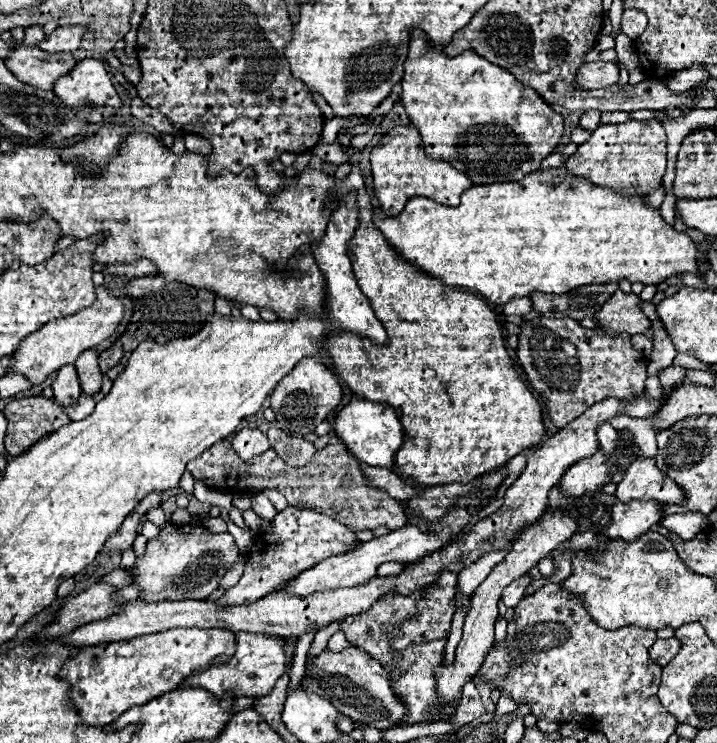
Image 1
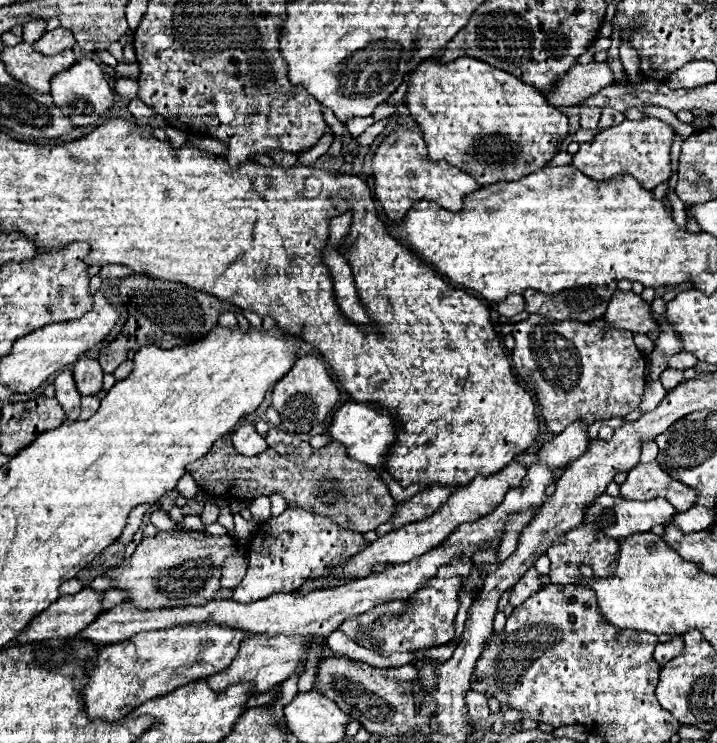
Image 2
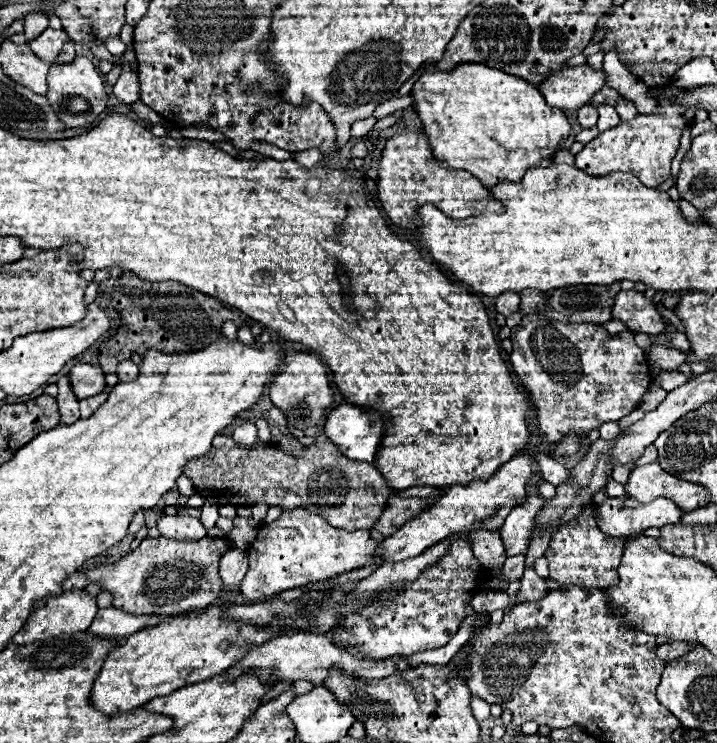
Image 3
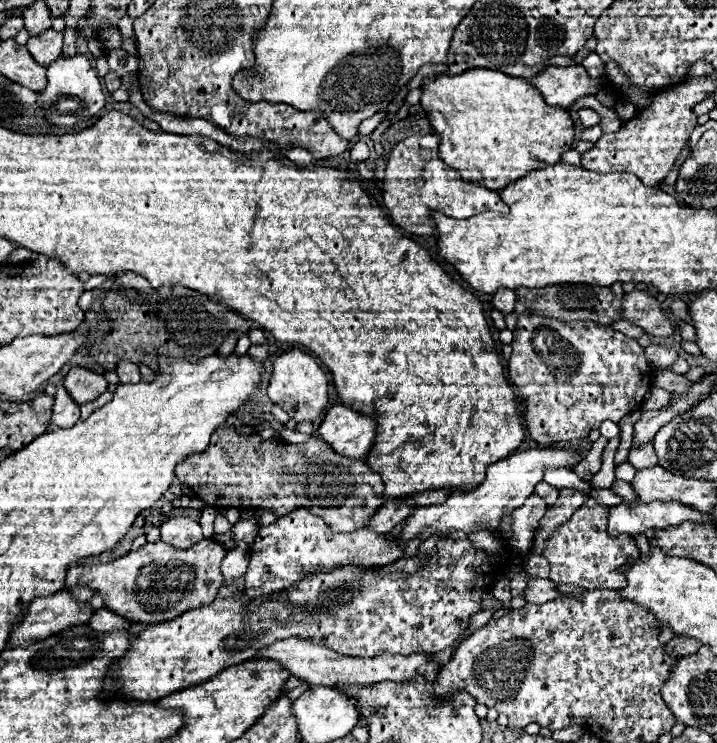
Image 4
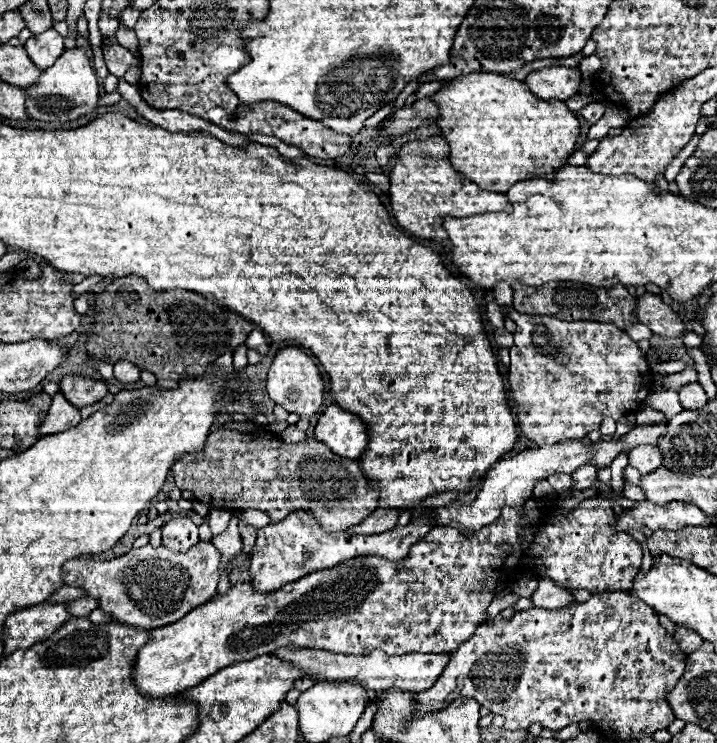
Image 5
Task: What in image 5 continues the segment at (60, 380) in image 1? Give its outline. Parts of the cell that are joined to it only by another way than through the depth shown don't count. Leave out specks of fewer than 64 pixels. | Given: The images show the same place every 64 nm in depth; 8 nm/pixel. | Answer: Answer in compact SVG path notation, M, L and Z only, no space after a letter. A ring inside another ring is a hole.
M58 392L52 398L52 406L50 406L48 414L46 414L46 420L40 426L40 436L68 430L68 428L76 426L80 420L82 420L80 418L80 412L72 404L68 404L66 398Z

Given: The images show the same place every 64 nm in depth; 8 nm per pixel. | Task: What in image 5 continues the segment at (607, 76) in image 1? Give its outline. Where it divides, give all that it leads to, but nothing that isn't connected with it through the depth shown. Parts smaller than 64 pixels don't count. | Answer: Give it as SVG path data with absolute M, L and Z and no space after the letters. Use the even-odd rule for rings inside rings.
M552 66L552 68L542 68L536 72L530 72L522 82L526 88L544 100L566 100L578 92L582 74L576 68L562 68L562 66Z

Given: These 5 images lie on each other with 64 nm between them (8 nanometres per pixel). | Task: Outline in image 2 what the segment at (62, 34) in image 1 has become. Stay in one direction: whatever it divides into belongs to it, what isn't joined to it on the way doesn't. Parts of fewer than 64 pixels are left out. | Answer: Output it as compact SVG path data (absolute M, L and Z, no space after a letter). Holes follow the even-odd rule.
M56 28L46 32L40 40L36 40L34 50L44 54L44 56L54 56L58 52L62 52L64 48L72 48L76 44L76 40L72 38L72 32L68 32L66 28Z

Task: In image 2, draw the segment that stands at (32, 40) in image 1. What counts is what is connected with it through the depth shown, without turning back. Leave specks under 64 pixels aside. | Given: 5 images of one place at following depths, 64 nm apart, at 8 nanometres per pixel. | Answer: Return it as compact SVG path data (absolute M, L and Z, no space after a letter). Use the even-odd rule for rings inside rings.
M30 20L28 24L24 24L24 42L34 44L36 40L40 40L40 36L46 32L46 20Z

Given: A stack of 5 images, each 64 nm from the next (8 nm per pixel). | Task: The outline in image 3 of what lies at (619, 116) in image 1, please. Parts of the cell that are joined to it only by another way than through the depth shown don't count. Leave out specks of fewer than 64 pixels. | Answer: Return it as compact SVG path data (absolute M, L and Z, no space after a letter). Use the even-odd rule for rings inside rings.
M598 104L598 106L596 106L596 110L598 110L598 114L600 114L600 120L598 120L598 128L600 128L600 132L612 129L614 126L621 123L620 118L618 118L618 114L616 114L616 110L614 110L612 106Z

